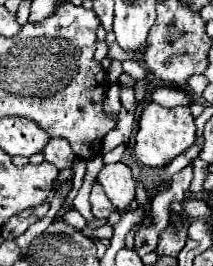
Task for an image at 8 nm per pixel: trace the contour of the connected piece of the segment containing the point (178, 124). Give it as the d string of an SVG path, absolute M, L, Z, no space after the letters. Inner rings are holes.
M148 102L144 106L144 112L138 122L138 134L134 138L134 154L146 166L164 168L178 154L188 150L194 144L194 140L196 140L196 126L194 126L194 118L192 118L188 106L164 108L156 102Z

